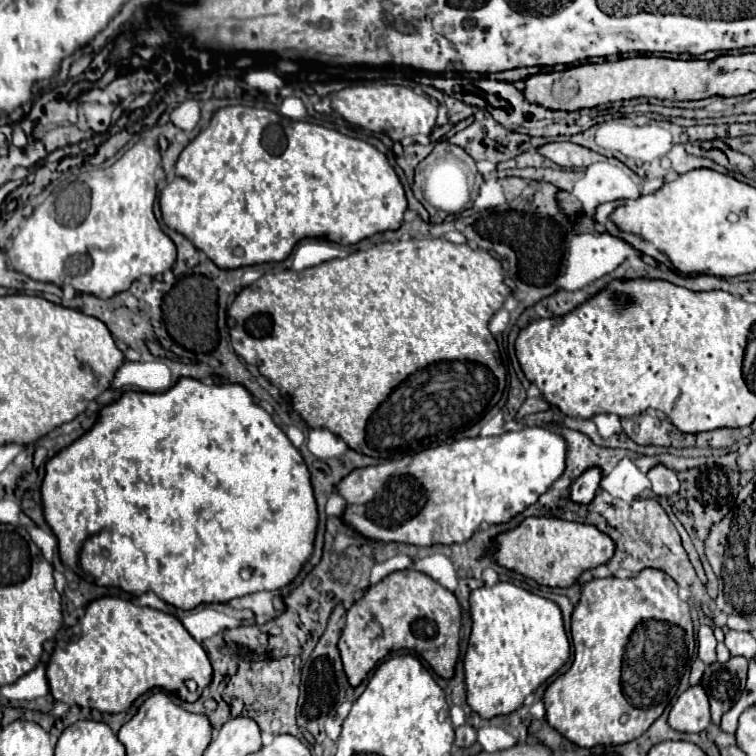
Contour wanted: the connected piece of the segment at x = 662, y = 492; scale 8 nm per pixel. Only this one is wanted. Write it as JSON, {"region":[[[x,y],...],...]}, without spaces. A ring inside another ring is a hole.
{"region":[[[655,464],[649,472],[647,478],[651,482],[651,490],[657,496],[673,496],[675,492],[679,492],[679,478],[677,472],[673,472],[671,468],[663,466],[663,464]]]}

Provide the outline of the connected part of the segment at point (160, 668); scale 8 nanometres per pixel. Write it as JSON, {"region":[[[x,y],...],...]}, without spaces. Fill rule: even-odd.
{"region":[[[103,596],[93,600],[85,608],[85,616],[75,626],[65,628],[55,646],[57,650],[51,654],[45,666],[45,676],[53,700],[109,714],[127,710],[137,696],[145,694],[151,688],[163,688],[167,692],[177,694],[185,702],[195,702],[201,696],[201,690],[211,682],[213,674],[205,650],[199,642],[191,638],[191,634],[175,616],[165,614],[161,610],[135,606],[133,602],[115,596]],[[185,680],[195,680],[197,692],[187,692],[183,686]]]}

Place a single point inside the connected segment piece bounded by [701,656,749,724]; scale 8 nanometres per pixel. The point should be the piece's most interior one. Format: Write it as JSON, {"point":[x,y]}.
{"point":[724,683]}

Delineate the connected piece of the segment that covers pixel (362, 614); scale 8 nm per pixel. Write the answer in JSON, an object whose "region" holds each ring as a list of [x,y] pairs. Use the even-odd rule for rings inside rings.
{"region":[[[413,570],[393,572],[379,584],[369,586],[365,596],[347,610],[347,622],[339,638],[339,652],[349,684],[359,686],[365,680],[365,676],[377,666],[377,662],[381,662],[389,652],[403,648],[415,650],[441,678],[451,678],[455,662],[459,658],[459,630],[461,630],[461,610],[453,592],[445,590],[439,582],[435,582],[423,572]]]}

